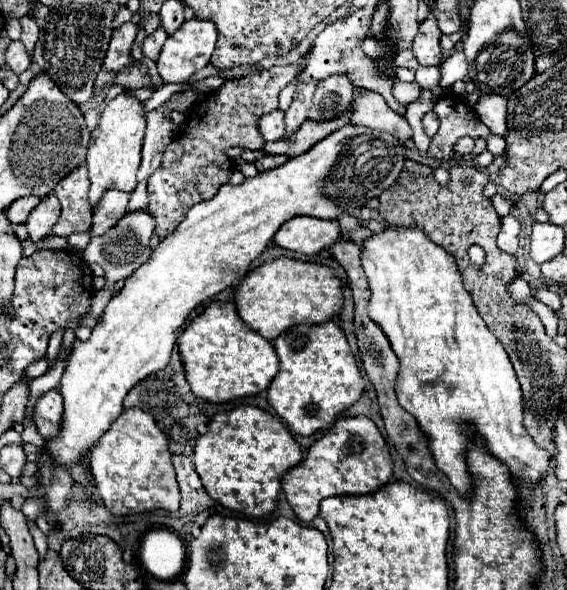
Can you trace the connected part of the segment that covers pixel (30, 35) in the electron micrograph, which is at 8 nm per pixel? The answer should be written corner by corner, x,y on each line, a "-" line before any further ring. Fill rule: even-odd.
21,17
21,27
23,27
21,43
27,47
27,53
29,53
29,59
31,59
33,57
33,47
35,47
37,35
39,35
39,29
37,29
37,23
33,21
33,17

